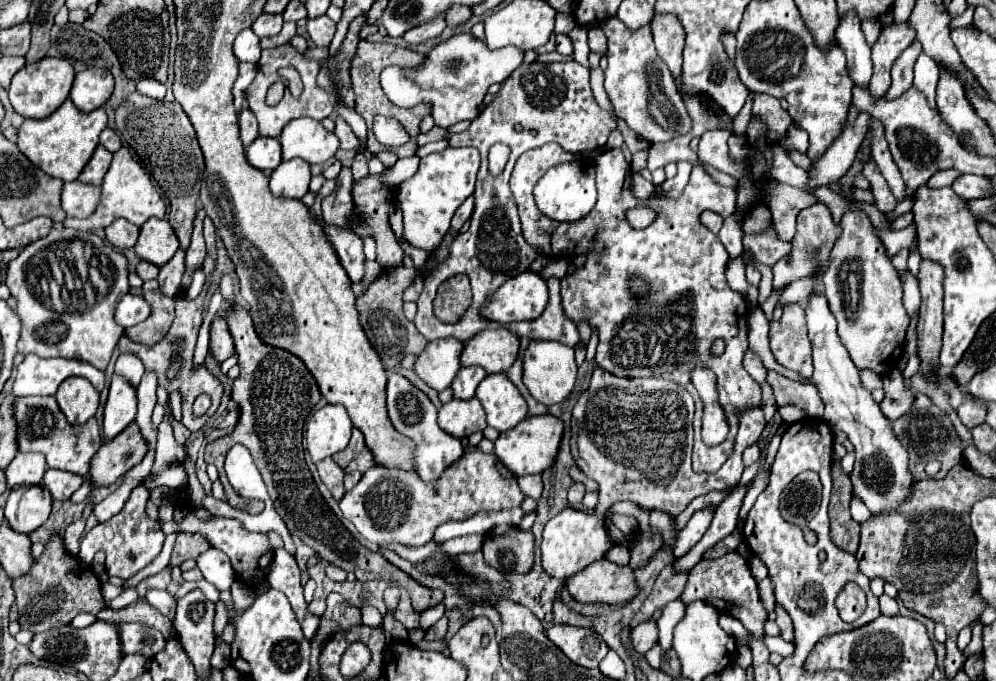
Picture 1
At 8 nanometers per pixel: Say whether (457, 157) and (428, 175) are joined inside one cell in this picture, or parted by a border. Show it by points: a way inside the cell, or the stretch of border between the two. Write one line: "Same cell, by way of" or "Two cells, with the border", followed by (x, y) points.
Same cell, by way of (440, 164)

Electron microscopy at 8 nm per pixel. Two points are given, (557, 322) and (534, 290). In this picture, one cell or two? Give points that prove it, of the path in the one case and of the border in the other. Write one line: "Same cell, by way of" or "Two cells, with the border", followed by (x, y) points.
Two cells, with the border (501, 324), (516, 321), (531, 321), (539, 318), (539, 316), (543, 314), (543, 311), (545, 310), (549, 302), (549, 290), (547, 285), (547, 279)

